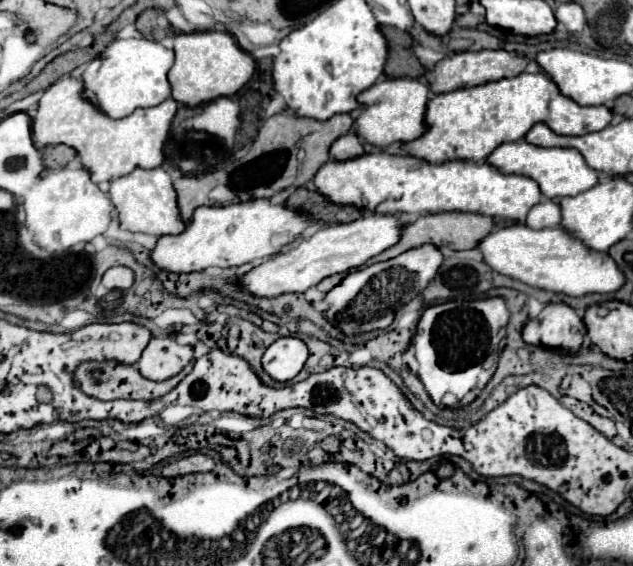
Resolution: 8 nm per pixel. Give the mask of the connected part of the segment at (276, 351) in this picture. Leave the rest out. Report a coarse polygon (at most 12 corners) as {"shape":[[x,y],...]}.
{"shape":[[279,338],[263,354],[277,382],[295,378],[309,356],[299,338]]}

